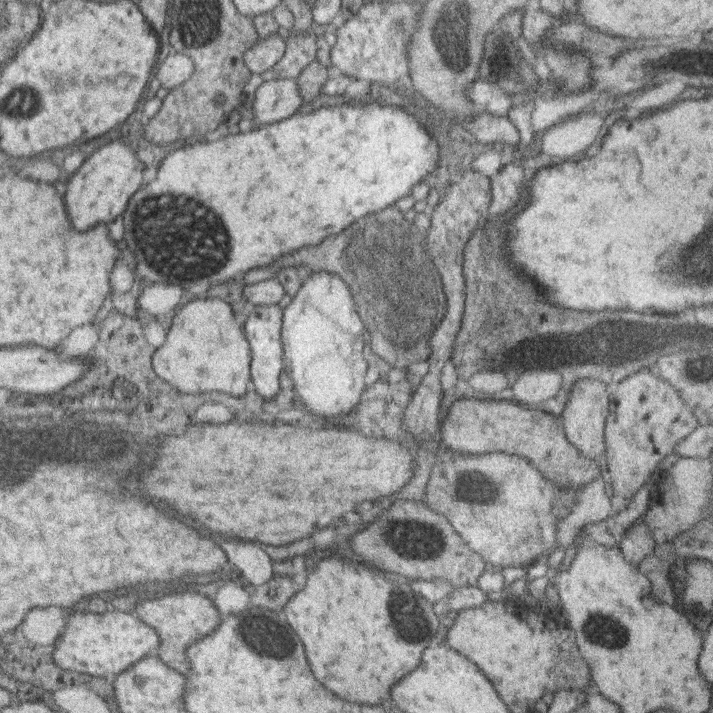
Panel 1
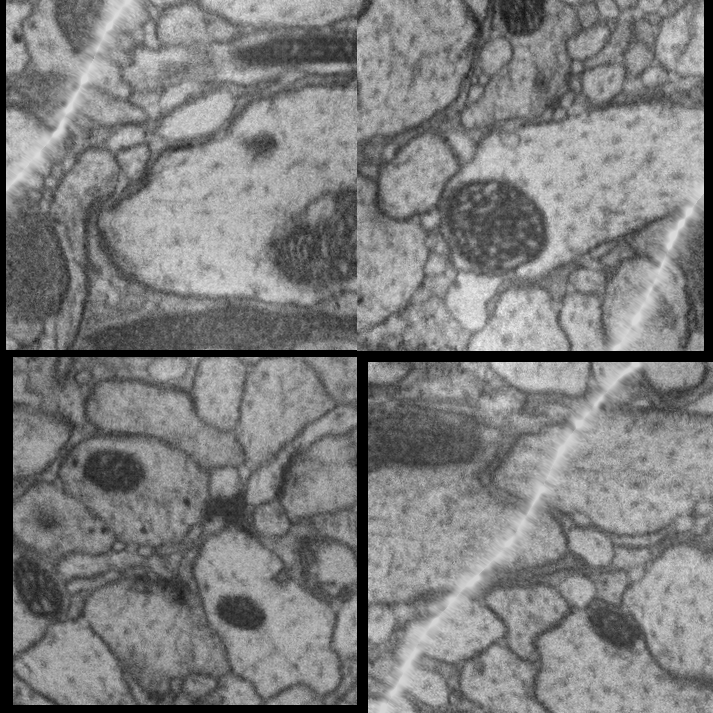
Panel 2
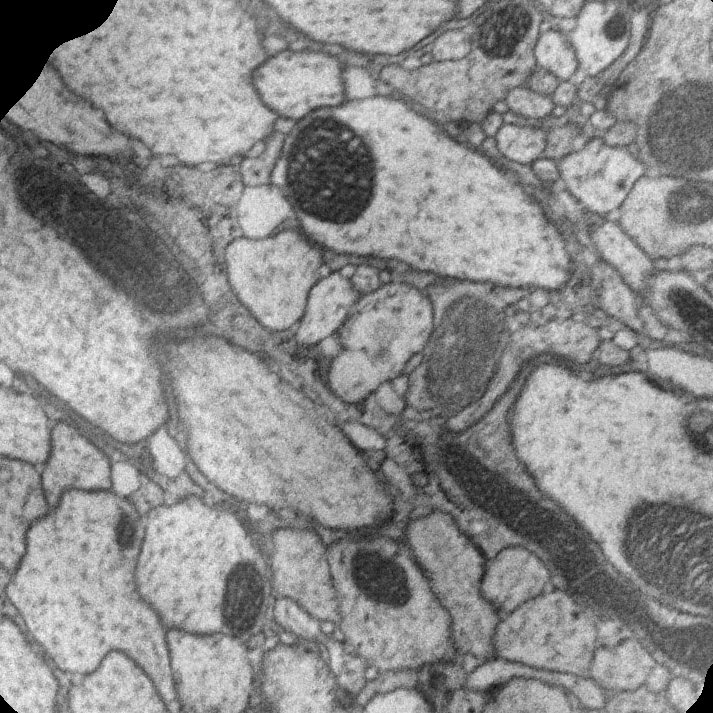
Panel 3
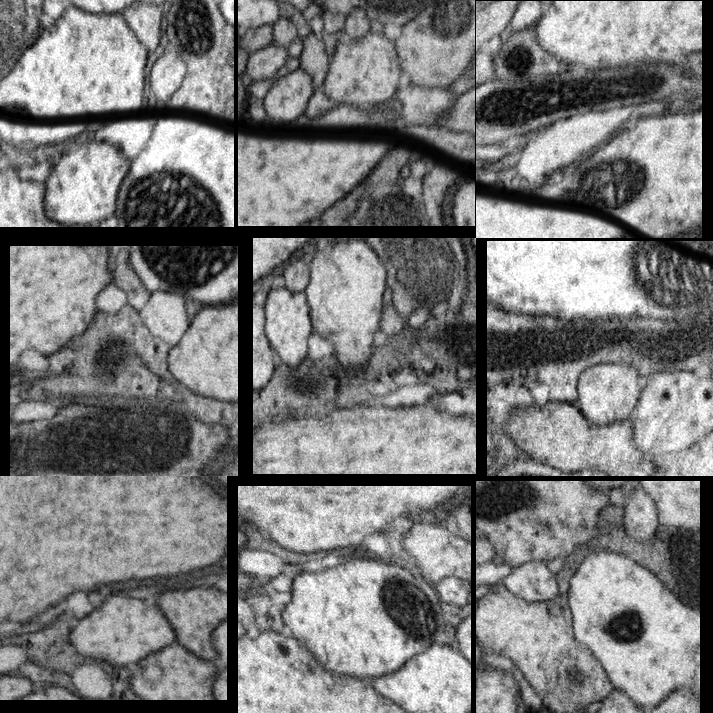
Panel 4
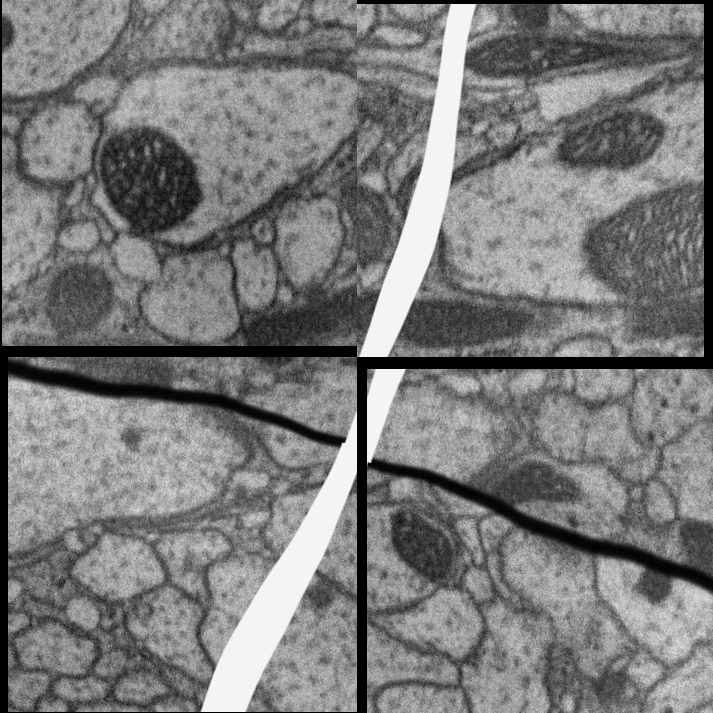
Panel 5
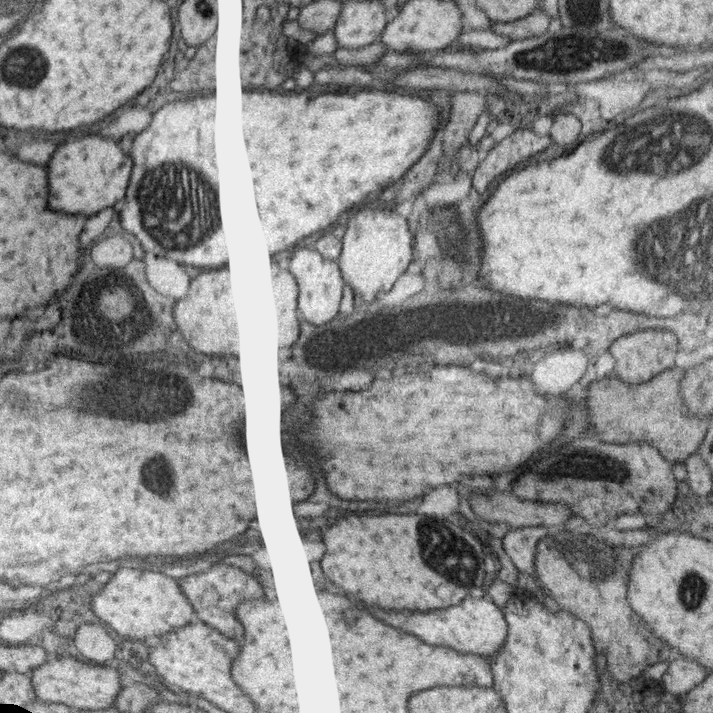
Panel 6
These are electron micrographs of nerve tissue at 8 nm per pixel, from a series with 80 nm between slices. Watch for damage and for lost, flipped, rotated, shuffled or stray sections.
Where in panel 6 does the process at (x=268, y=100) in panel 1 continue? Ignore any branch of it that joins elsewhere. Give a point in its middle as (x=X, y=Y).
(x=361, y=22)

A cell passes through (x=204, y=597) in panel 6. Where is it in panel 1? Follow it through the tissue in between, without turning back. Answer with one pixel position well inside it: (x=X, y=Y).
(x=182, y=619)

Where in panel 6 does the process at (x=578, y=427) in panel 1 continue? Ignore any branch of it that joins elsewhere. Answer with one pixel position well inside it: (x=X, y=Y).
(x=641, y=356)

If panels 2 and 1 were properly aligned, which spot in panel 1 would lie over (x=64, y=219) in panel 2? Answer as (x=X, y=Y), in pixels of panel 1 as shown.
(x=437, y=240)

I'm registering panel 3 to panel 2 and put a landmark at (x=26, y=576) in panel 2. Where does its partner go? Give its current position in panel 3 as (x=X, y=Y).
(x=239, y=583)

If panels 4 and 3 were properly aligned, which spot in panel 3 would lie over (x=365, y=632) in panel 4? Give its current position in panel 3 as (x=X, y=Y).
(x=199, y=581)

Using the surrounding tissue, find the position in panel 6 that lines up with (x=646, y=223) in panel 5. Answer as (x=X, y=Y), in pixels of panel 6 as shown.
(x=709, y=223)

